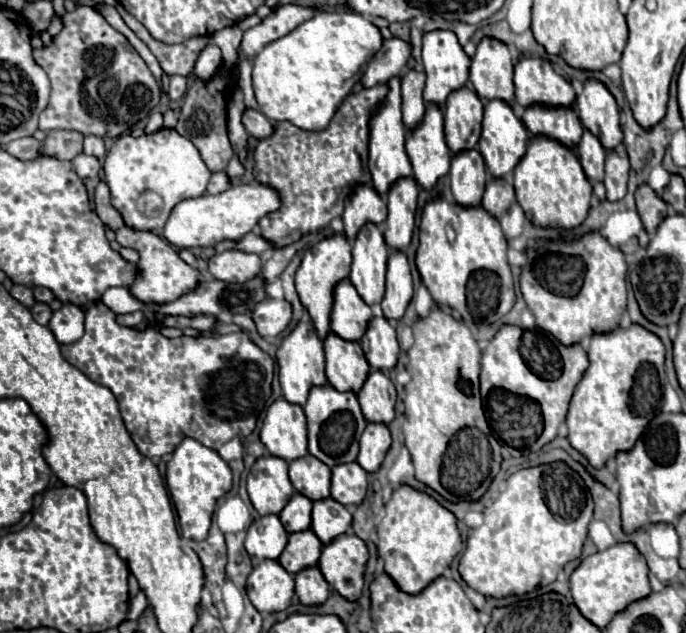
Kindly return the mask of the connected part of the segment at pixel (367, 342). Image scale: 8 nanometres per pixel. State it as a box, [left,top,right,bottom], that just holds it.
[360,317,398,371]

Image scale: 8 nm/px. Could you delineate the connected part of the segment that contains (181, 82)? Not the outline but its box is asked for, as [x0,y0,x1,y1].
[168,75,188,101]

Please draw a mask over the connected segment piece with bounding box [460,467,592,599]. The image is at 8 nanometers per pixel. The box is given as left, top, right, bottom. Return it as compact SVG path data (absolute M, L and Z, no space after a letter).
M530 467L514 473L506 481L506 491L500 493L500 497L484 511L484 525L476 527L472 535L468 537L466 551L460 559L460 575L472 587L474 591L482 593L484 597L496 597L506 599L510 595L526 595L536 587L546 587L552 581L556 581L558 571L568 561L574 561L582 553L582 545L586 541L586 531L592 521L590 513L576 513L570 515L570 519L562 519L550 513L544 493L542 493L542 481L544 481L546 467Z

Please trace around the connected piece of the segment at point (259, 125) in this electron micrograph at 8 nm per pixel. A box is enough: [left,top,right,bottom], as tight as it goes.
[242,109,274,139]

